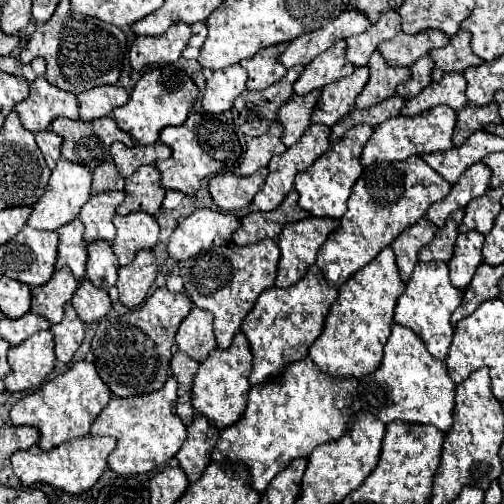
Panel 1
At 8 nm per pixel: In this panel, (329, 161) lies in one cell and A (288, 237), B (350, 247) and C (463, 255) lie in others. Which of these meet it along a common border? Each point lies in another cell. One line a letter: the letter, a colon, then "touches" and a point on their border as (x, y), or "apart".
A: touches (324, 216)
B: touches (351, 192)
C: apart

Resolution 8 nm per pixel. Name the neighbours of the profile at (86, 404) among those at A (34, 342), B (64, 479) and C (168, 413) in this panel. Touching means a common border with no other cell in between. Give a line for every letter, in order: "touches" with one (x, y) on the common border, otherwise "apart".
A: touches (36, 387)
B: touches (66, 441)
C: touches (99, 414)

